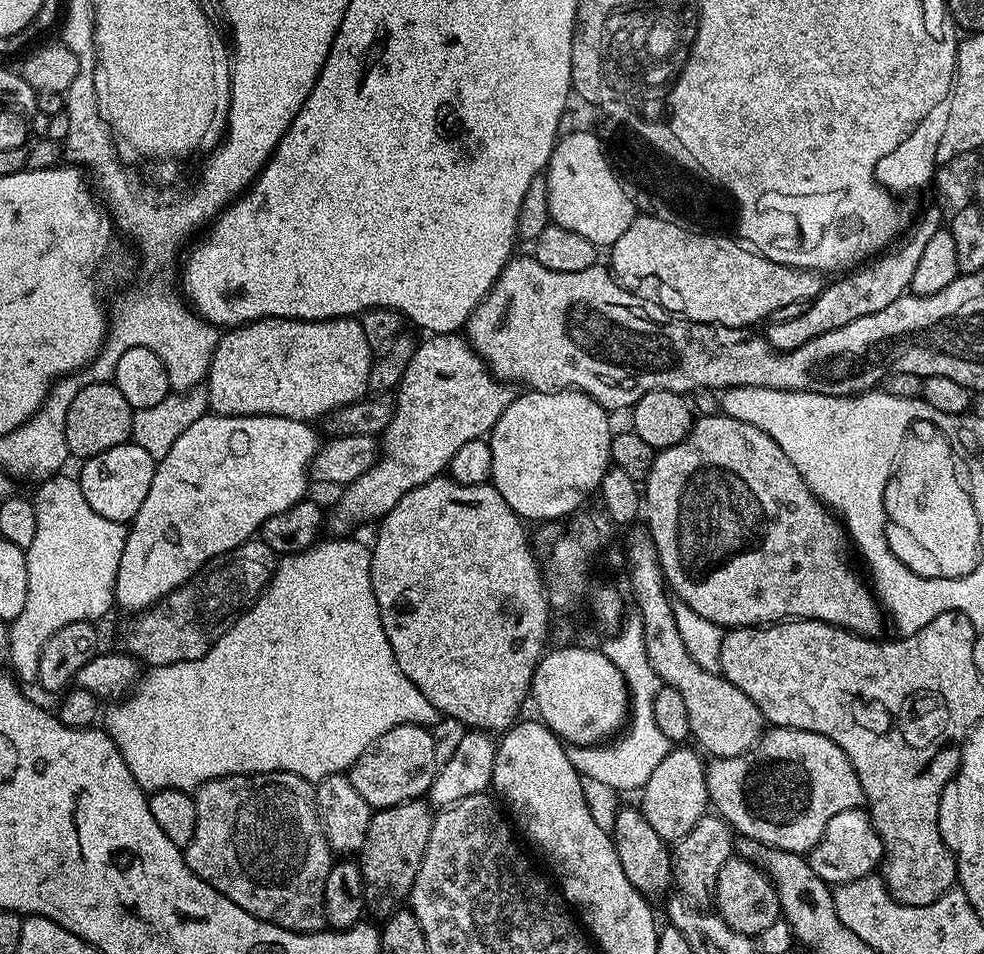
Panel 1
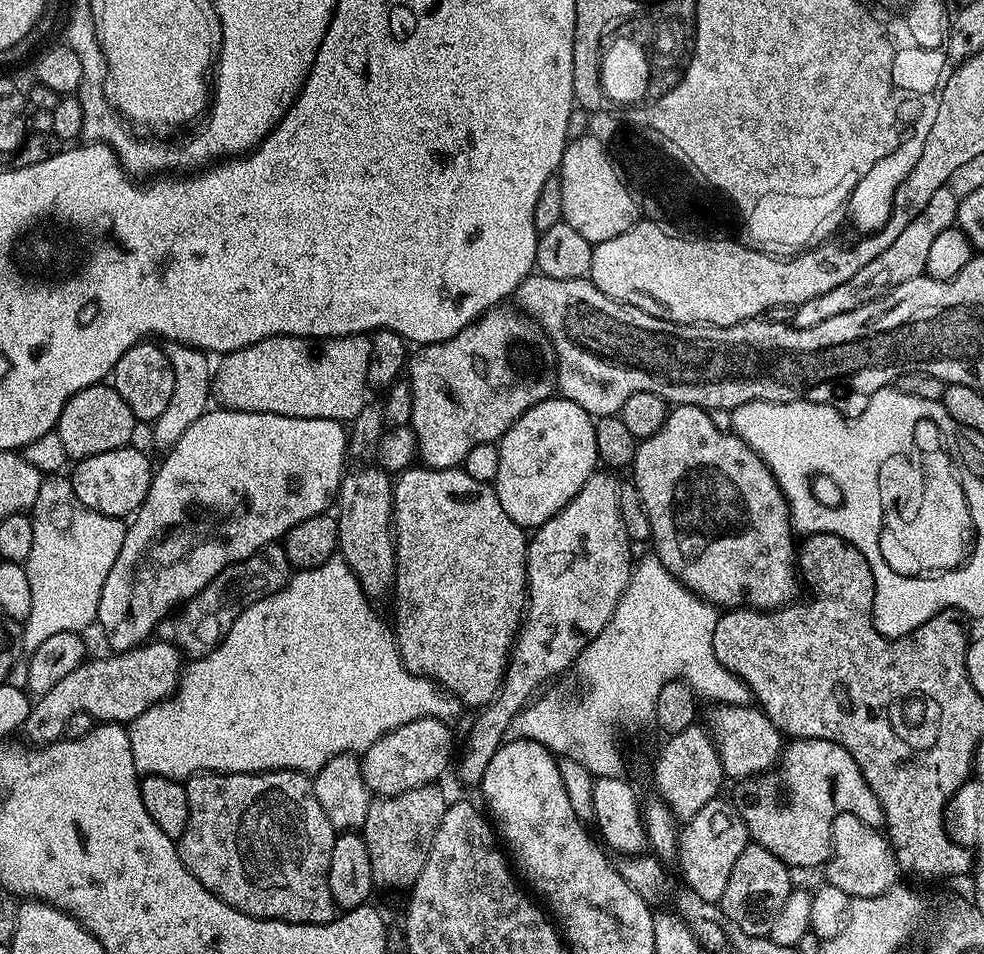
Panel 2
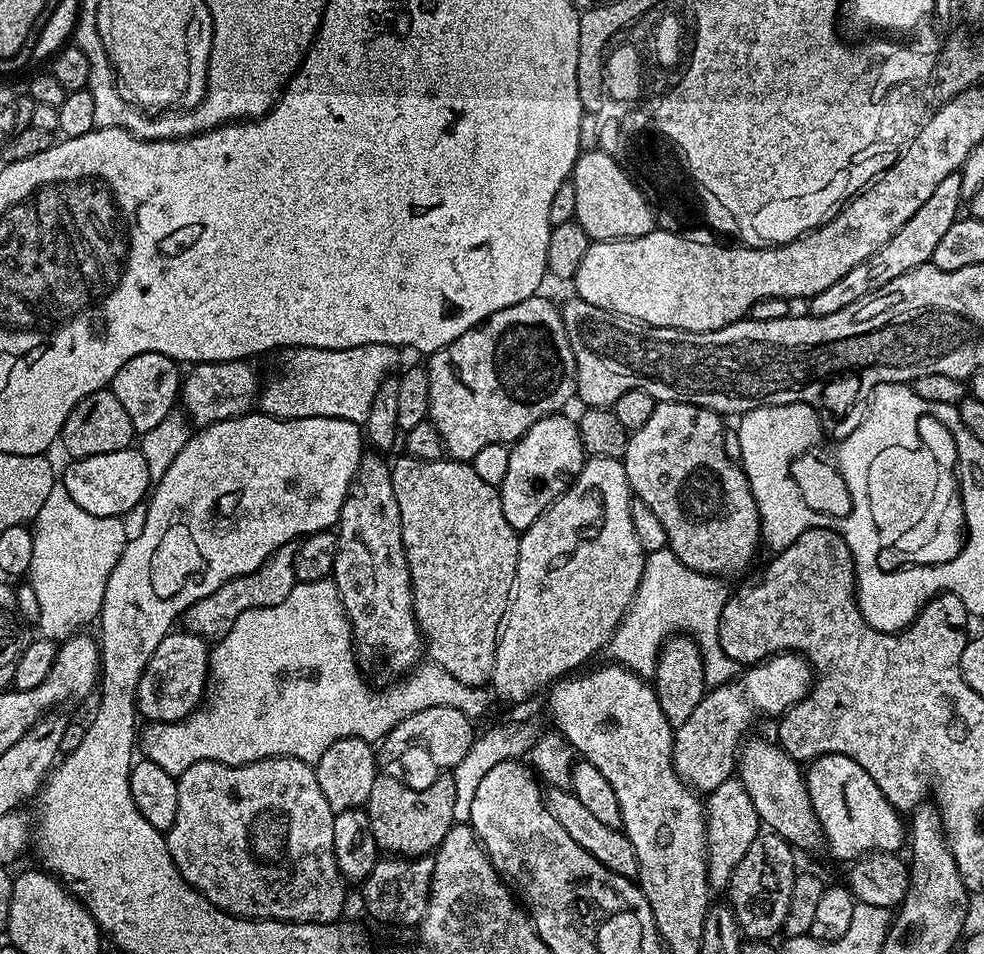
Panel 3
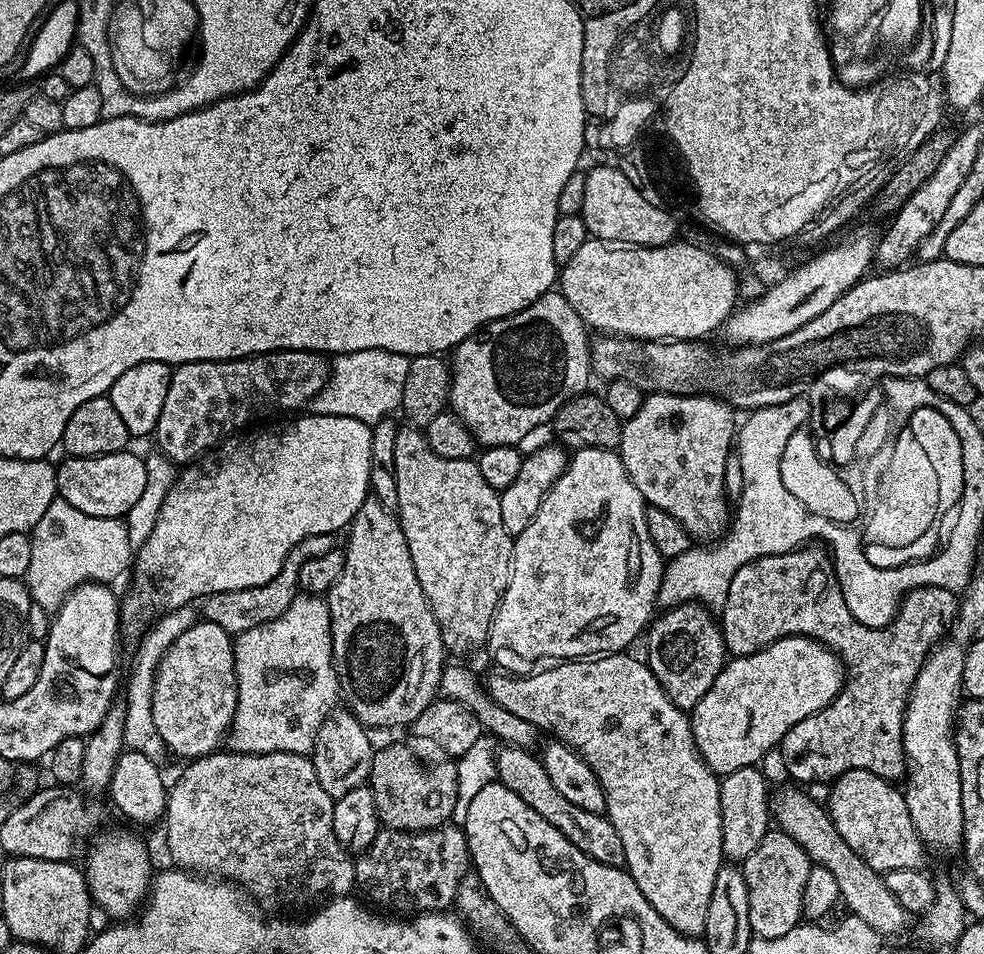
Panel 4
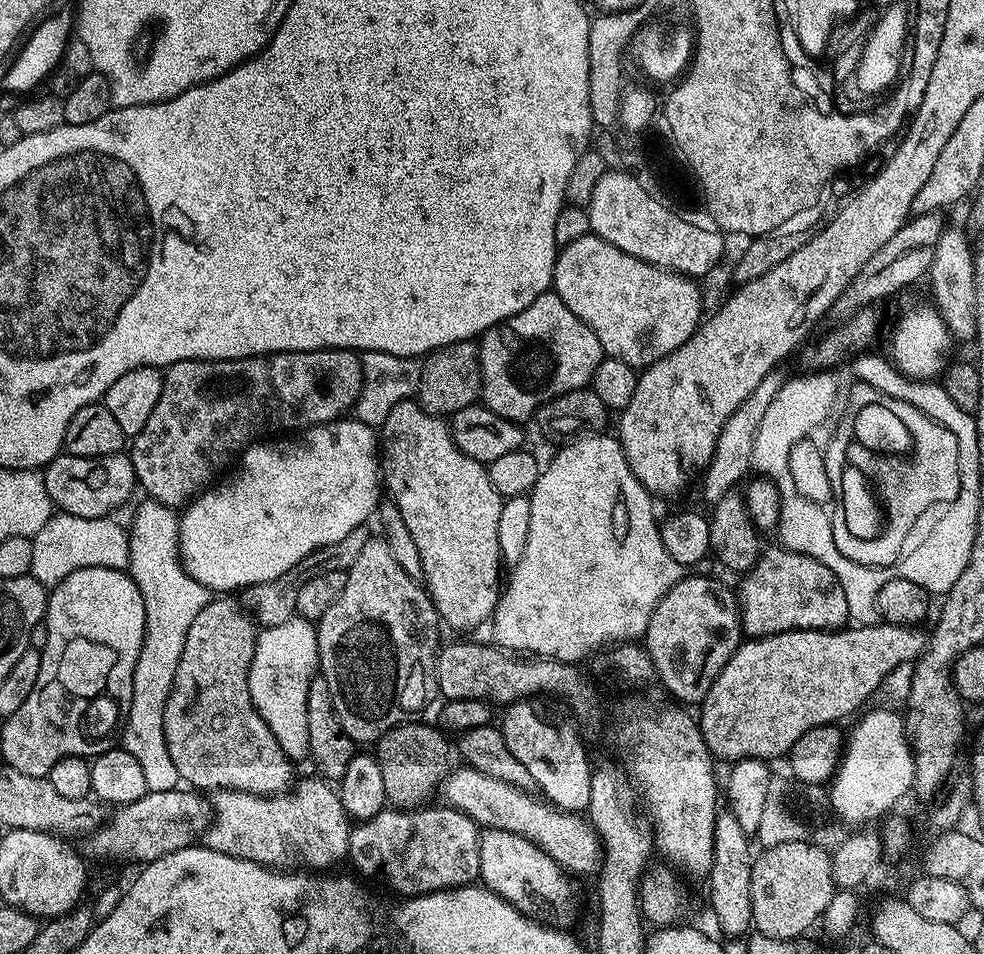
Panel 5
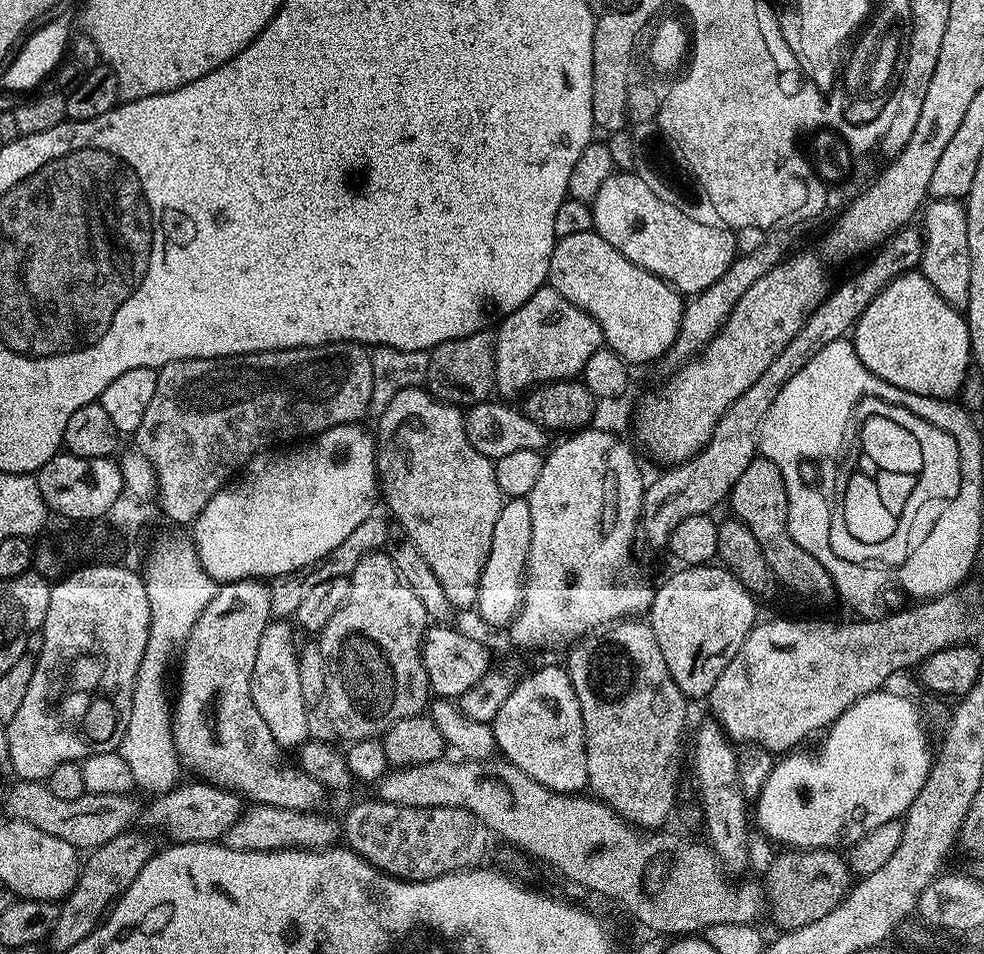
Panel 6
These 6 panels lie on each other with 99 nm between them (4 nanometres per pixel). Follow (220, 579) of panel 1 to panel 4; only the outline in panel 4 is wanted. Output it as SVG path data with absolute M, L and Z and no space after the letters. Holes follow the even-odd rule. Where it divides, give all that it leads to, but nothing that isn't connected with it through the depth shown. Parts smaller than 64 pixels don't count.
M335 535L311 536L298 542L298 546L294 546L294 550L290 550L282 570L278 570L278 574L274 574L274 578L270 578L270 582L246 590L226 590L207 597L202 604L204 607L204 612L202 608L203 619L214 622L214 626L222 626L222 630L239 634L254 626L274 622L274 618L282 618L282 614L286 614L286 610L290 610L290 602L294 602L294 598L298 594L300 587L298 570L302 570L302 562L306 562L312 556L326 554L326 550L337 548L338 540L336 539Z

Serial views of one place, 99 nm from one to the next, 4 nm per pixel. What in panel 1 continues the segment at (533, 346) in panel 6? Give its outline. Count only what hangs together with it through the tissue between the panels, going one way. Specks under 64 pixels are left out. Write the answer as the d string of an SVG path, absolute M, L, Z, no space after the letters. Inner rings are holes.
M438 332L435 334L428 334L423 337L425 340L415 345L413 350L413 357L410 358L409 364L406 366L405 373L398 387L395 389L394 395L396 397L396 409L394 410L394 418L390 418L390 426L384 433L382 433L382 447L379 449L376 457L376 464L370 470L366 470L366 474L362 474L362 478L358 478L353 484L347 485L343 489L344 492L340 496L340 501L336 504L336 509L330 512L330 528L333 528L333 533L348 534L355 524L364 524L367 520L373 522L379 521L401 498L405 496L410 490L414 490L418 486L422 486L426 482L437 479L447 469L448 463L454 458L454 454L458 454L458 449L466 446L466 442L471 440L478 440L487 437L491 433L492 428L498 422L498 418L502 418L502 414L506 410L506 406L510 406L510 402L514 398L513 385L497 380L491 372L488 371L488 366L485 364L484 359L477 354L468 343L463 335L455 332Z

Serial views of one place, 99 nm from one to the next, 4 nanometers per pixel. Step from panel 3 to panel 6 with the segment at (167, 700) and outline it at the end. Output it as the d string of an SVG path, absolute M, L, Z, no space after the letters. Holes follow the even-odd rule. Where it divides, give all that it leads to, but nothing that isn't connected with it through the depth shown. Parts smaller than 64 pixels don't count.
M259 579L221 583L216 589L214 602L210 602L210 606L202 610L198 622L194 622L188 639L182 645L184 661L180 664L180 689L170 708L172 737L181 765L187 771L189 768L190 771L197 772L200 775L197 777L207 783L214 784L217 788L226 788L229 792L238 792L241 797L249 801L252 799L256 804L282 810L314 812L323 809L326 790L310 774L297 771L295 767L284 768L280 761L280 744L274 734L270 734L270 726L266 726L262 714L258 714L258 706L254 706L254 658L258 658L258 642L262 642L262 634L273 619L268 589L269 585Z

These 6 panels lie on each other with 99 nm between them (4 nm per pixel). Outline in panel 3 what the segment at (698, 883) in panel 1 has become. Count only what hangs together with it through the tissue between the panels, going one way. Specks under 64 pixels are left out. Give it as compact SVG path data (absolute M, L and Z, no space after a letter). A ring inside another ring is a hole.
M738 778L722 782L712 792L707 793L704 810L704 837L708 847L708 886L709 889L727 889L734 870L738 870L738 862L746 850L750 850L750 842L758 838L762 830L758 810L754 810L754 802L750 794L746 794L746 786Z

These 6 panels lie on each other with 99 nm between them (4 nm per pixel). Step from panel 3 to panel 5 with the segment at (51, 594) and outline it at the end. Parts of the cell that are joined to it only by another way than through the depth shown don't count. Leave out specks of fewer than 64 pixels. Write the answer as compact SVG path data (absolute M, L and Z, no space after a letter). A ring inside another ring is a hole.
M69 512L53 514L31 537L34 546L34 562L31 575L45 586L60 584L74 570L83 568L118 568L128 567L128 533L125 525L120 525L116 518L99 516L98 518L78 518Z

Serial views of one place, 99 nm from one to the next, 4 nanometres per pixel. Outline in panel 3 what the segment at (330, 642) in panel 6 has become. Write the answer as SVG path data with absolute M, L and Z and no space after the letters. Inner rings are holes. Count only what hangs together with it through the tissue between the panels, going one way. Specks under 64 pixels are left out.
M365 451L360 457L346 502L343 503L336 523L338 554L332 567L332 579L338 586L344 612L351 624L353 651L363 671L376 672L388 678L398 678L411 671L423 655L423 636L413 614L412 584L409 582L409 566L405 560L402 542L401 515L394 495L391 467L383 455Z

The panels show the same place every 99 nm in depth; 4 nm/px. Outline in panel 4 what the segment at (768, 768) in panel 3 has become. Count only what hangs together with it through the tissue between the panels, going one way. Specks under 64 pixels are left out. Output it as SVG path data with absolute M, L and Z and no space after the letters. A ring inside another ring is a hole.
M784 788L777 796L775 793L771 797L770 812L774 817L775 827L794 838L794 842L798 842L798 846L806 850L813 865L830 870L838 884L839 899L848 907L847 911L851 915L862 918L862 922L866 922L866 926L873 928L882 938L898 935L910 920L910 914L904 909L902 902L898 902L898 898L890 894L883 875L875 872L866 861L858 858L858 854L854 854L854 850L850 850L850 846L846 846L831 815L821 805L820 809L806 793L799 792L804 790L796 788Z

